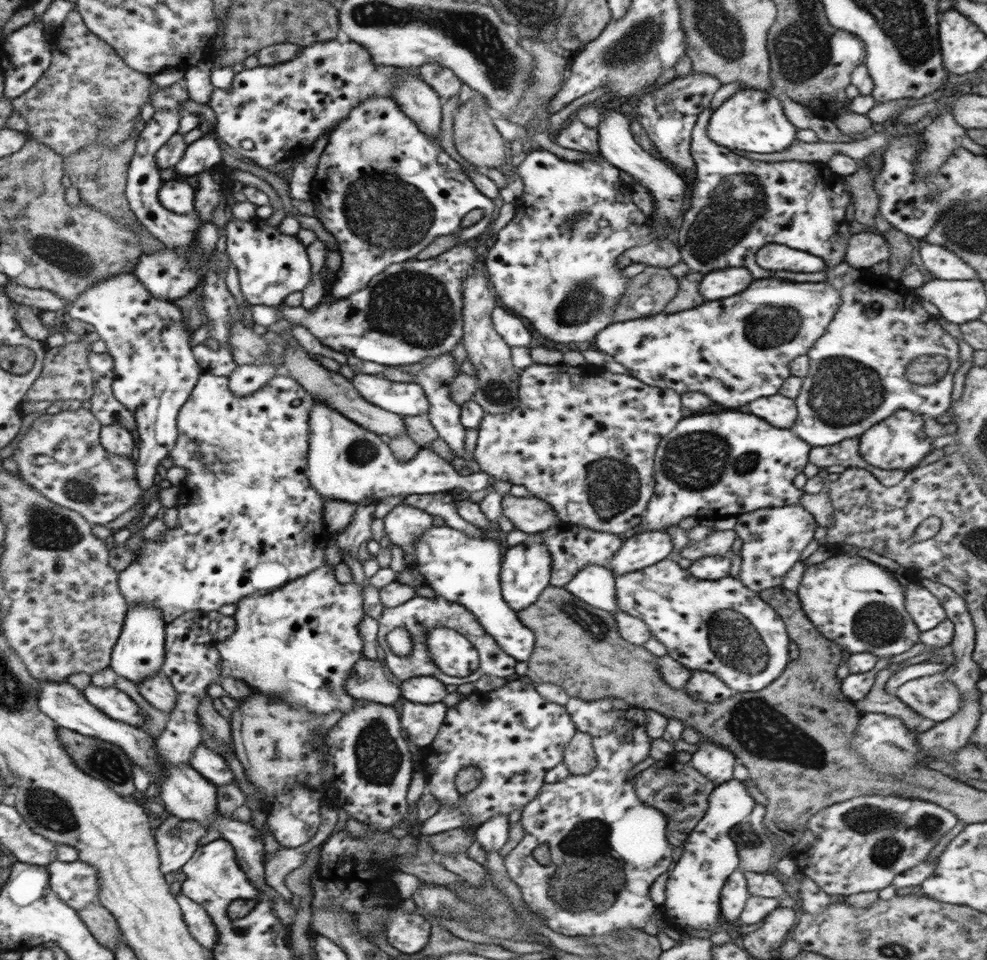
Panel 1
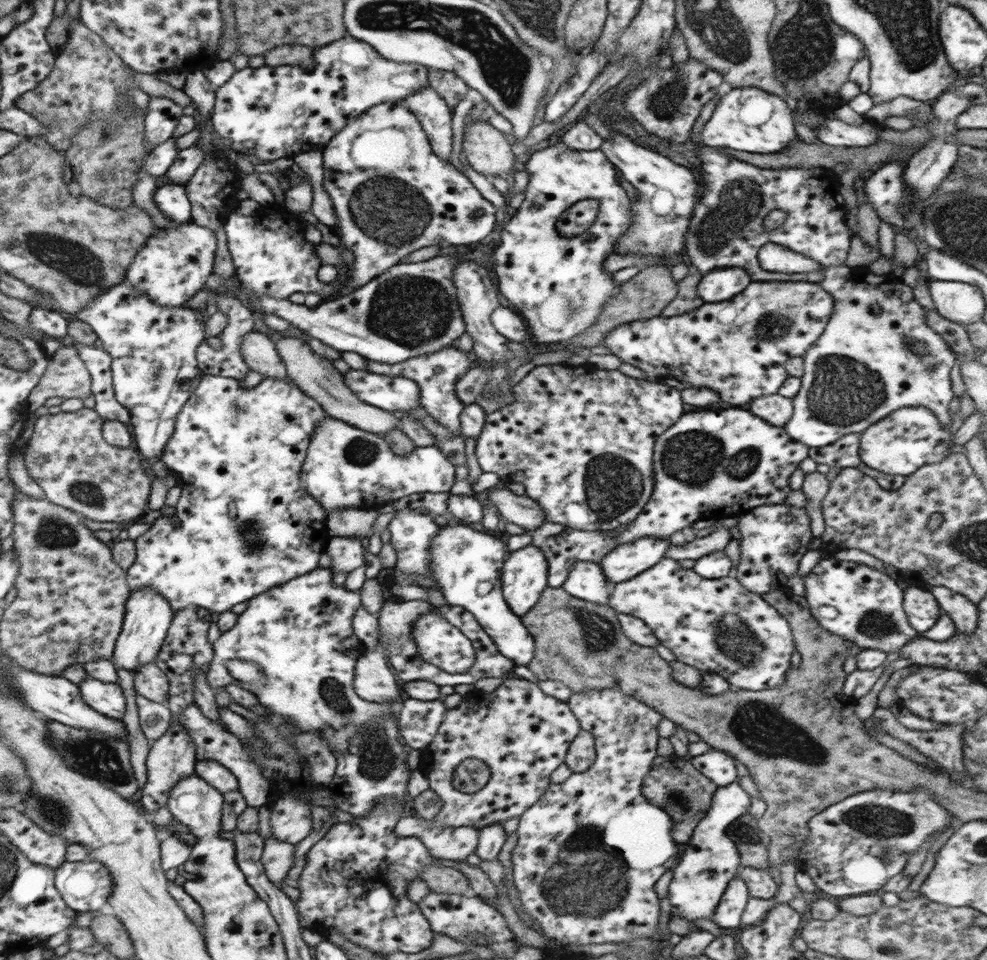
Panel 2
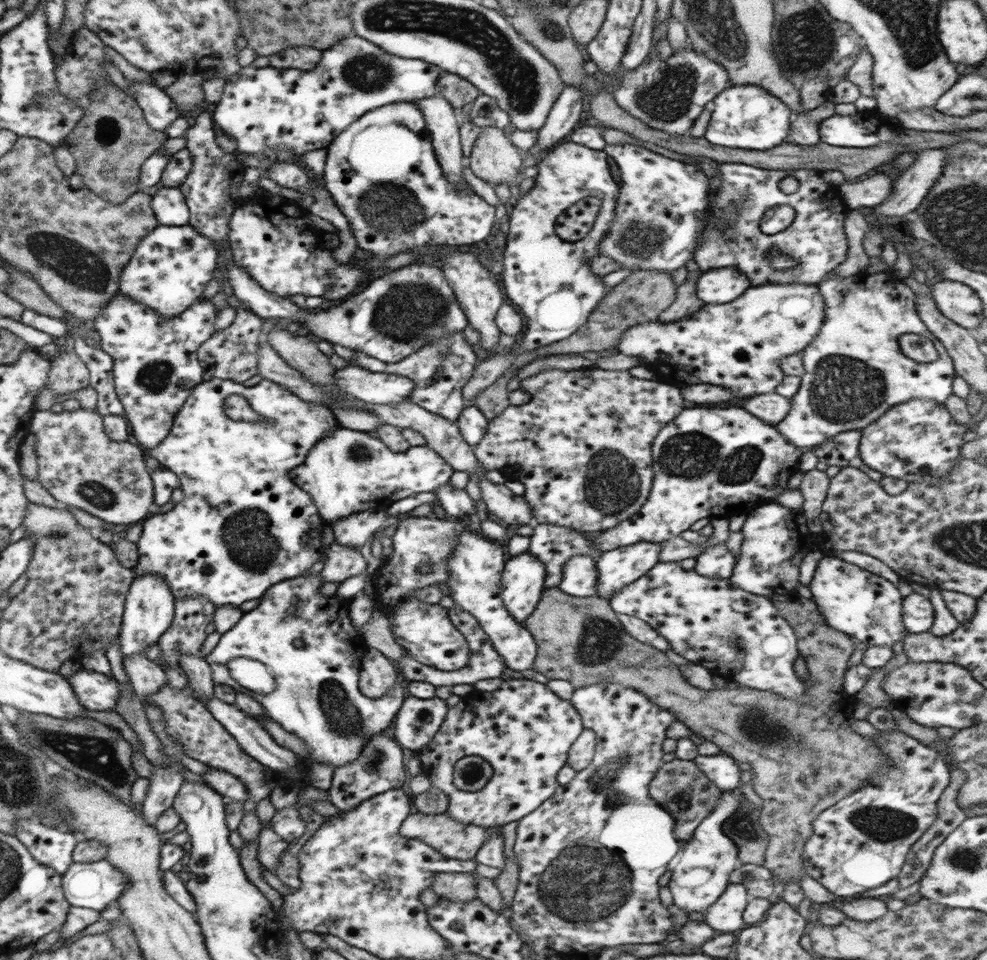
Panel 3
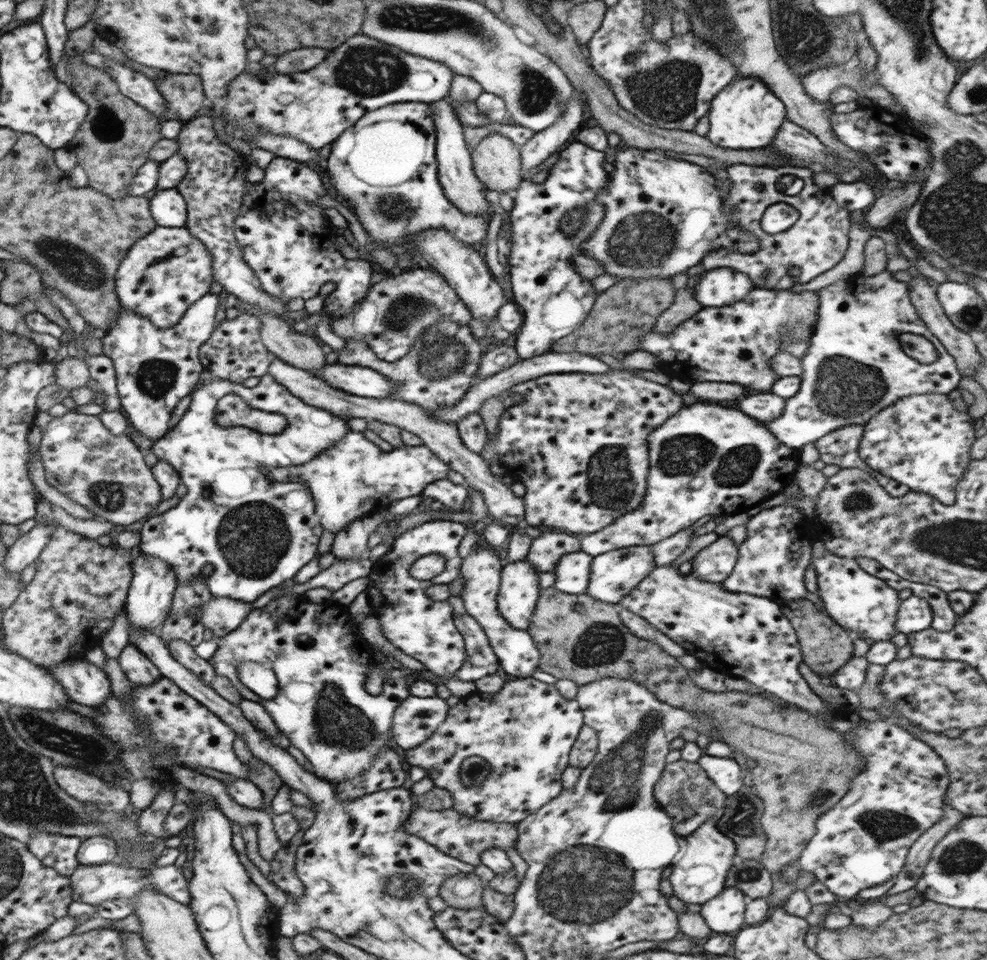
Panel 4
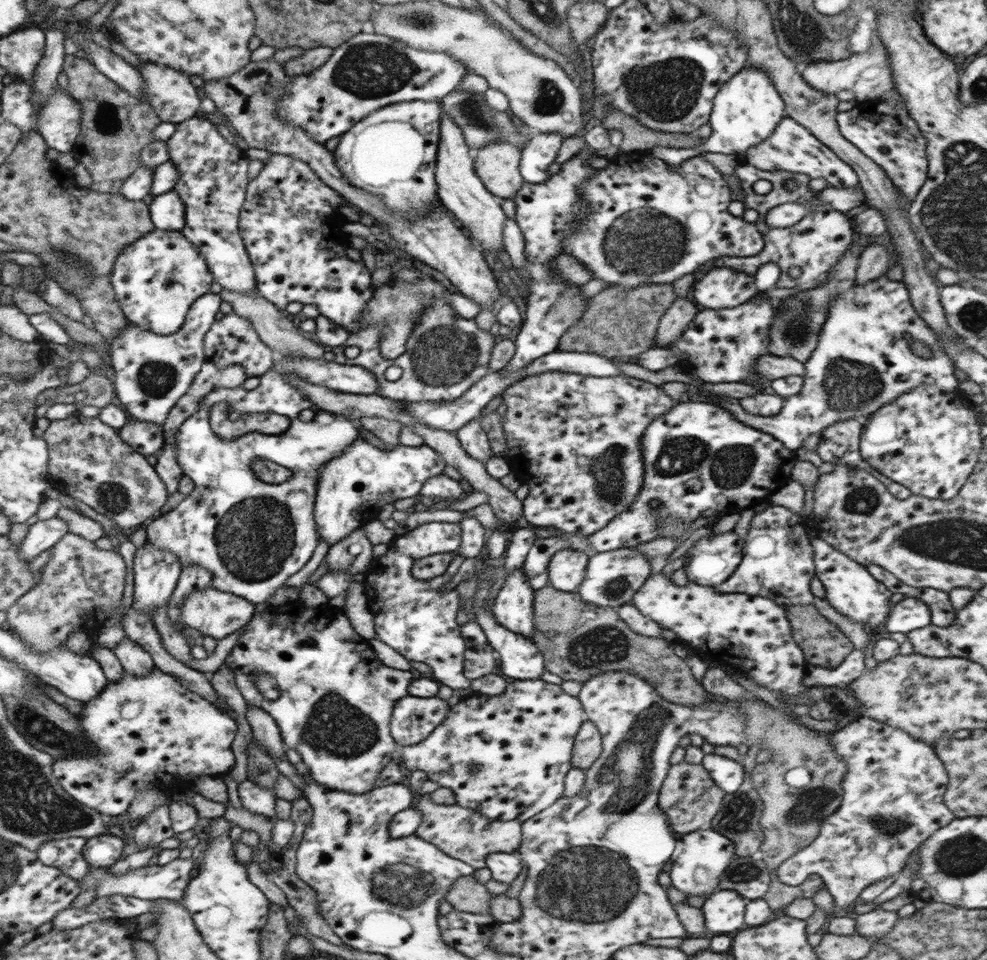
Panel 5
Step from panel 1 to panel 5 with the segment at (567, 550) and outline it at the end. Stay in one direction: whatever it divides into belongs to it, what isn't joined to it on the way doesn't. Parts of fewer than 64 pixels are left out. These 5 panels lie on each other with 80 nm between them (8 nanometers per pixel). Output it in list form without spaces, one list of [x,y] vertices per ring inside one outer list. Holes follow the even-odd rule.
[[[560,537],[537,538],[520,569],[529,578],[530,586],[538,590],[548,584],[548,565],[558,550],[568,549],[569,544]]]

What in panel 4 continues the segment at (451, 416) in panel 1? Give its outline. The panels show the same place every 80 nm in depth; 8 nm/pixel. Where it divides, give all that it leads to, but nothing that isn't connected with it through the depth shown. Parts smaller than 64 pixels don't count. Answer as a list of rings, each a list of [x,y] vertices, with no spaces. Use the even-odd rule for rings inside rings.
[[[441,319],[430,328],[426,328],[421,337],[416,339],[411,352],[396,362],[380,360],[367,345],[367,342],[346,340],[347,343],[344,345],[344,348],[338,351],[339,363],[347,366],[362,366],[363,368],[374,370],[382,374],[384,378],[399,384],[392,397],[417,404],[426,410],[438,410],[444,406],[449,408],[449,406],[454,406],[456,402],[460,402],[471,387],[472,382],[480,377],[478,368],[480,368],[480,361],[484,353],[482,353],[482,346],[479,340],[480,338],[476,339],[473,337],[468,324],[457,324],[457,322],[452,322],[451,320]]]

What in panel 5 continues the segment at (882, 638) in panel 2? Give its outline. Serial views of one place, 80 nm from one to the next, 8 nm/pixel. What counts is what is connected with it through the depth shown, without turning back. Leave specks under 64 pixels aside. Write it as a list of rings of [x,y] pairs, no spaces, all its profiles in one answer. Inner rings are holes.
[[[819,536],[811,540],[811,545],[814,547],[815,575],[822,582],[831,607],[848,616],[852,622],[862,624],[874,638],[887,635],[886,622],[891,613],[889,602],[893,592],[876,580],[864,565],[833,549]]]

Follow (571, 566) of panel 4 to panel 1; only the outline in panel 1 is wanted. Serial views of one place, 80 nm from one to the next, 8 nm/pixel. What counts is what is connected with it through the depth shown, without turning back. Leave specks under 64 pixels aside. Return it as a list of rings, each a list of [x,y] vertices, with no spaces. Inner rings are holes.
[[[589,564],[578,570],[578,574],[564,588],[586,604],[616,613],[617,607],[615,574],[604,566]]]

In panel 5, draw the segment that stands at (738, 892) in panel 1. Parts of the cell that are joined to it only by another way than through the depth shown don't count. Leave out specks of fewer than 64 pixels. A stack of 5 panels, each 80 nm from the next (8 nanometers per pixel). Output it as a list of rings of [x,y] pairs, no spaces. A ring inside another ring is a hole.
[[[718,889],[708,896],[701,911],[707,935],[729,935],[744,926],[747,900],[736,891]]]

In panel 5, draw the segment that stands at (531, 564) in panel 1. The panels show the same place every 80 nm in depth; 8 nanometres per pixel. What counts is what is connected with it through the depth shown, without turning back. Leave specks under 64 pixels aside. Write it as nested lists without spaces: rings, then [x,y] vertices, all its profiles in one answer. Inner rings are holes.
[[[522,569],[510,571],[493,602],[492,612],[498,624],[513,633],[534,642],[535,614],[533,602],[535,590]]]

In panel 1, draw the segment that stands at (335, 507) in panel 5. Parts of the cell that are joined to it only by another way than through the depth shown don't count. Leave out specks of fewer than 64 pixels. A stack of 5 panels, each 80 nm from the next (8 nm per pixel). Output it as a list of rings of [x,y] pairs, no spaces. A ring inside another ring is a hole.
[[[314,398],[309,414],[309,450],[306,452],[305,473],[308,475],[310,484],[324,501],[326,499],[341,500],[354,504],[370,497],[379,501],[385,496],[393,494],[407,494],[407,496],[411,494],[436,494],[437,492],[450,492],[454,488],[463,488],[471,493],[487,488],[487,482],[492,478],[491,475],[480,470],[469,475],[460,475],[450,462],[440,458],[439,454],[436,454],[429,447],[422,447],[412,460],[400,462],[392,454],[389,445],[380,439],[380,435],[358,426],[325,402]]]

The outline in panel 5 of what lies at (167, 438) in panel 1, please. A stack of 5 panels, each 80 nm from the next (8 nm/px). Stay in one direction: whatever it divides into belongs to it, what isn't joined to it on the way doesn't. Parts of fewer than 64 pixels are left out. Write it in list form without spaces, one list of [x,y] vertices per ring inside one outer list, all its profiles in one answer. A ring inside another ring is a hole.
[[[209,293],[198,298],[186,314],[184,324],[172,334],[156,334],[129,320],[128,329],[108,340],[109,355],[116,375],[114,394],[117,394],[121,406],[131,418],[152,424],[165,422],[171,408],[190,389],[205,362],[204,337],[216,322],[222,302],[221,294]]]

